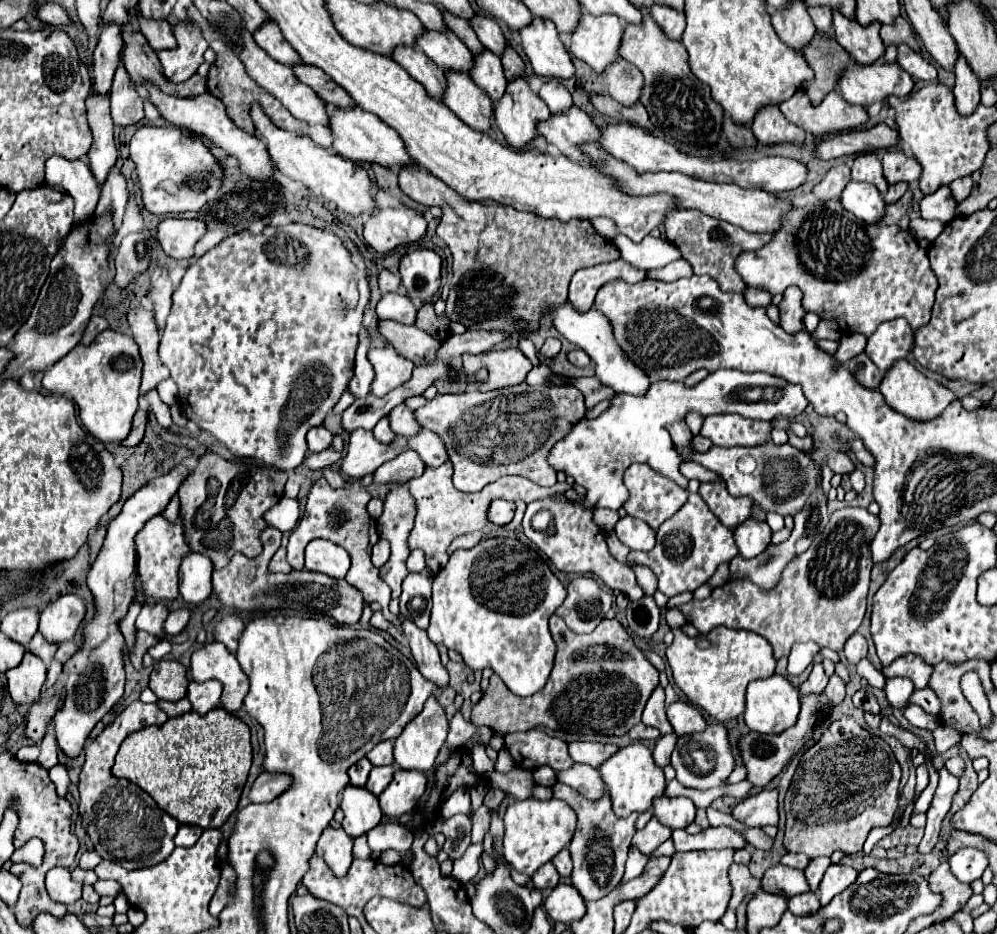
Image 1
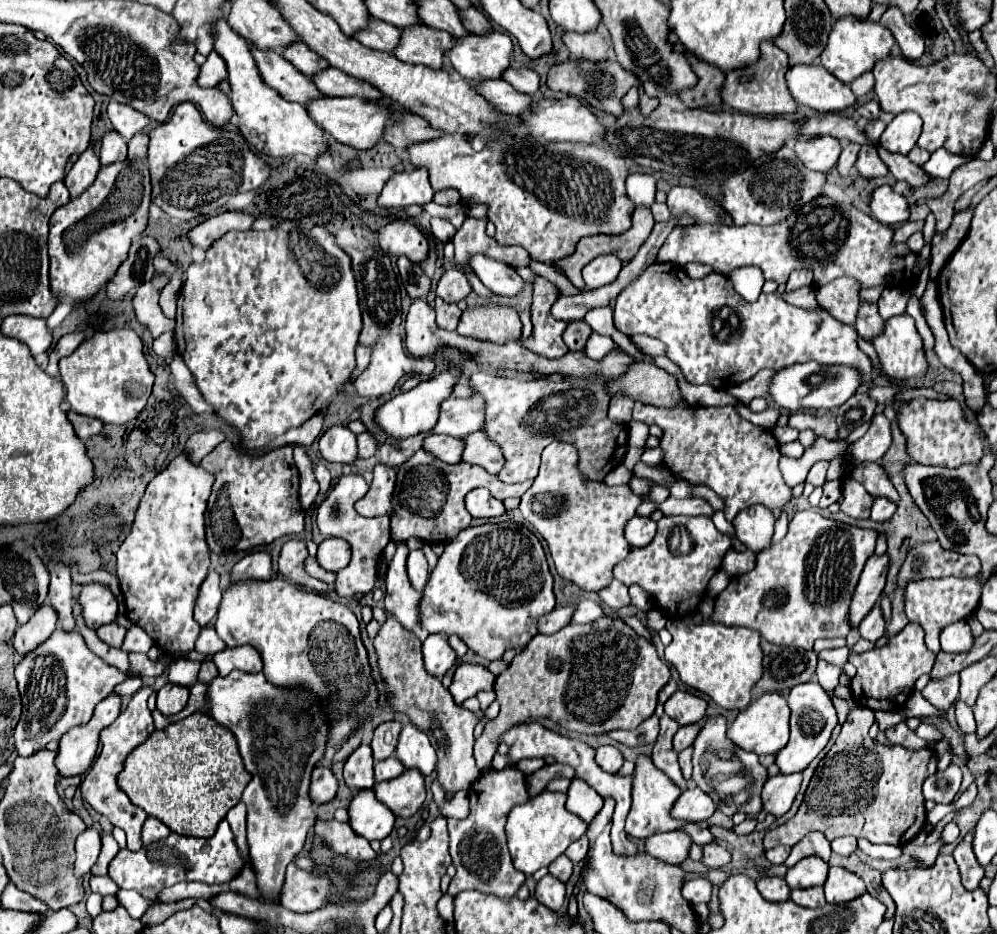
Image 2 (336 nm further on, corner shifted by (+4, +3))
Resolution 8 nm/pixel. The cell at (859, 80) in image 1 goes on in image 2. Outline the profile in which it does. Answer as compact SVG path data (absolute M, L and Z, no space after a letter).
M839 18L831 30L827 48L823 50L821 64L843 84L851 84L861 74L871 72L879 60L889 58L893 46L895 46L895 38L885 26L871 24L869 20L861 22L857 18Z

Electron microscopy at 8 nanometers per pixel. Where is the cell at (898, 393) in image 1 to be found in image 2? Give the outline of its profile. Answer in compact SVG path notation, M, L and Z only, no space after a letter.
M909 314L887 320L883 334L871 344L875 346L881 368L887 376L897 380L925 376L927 358L923 342L915 330L915 320Z

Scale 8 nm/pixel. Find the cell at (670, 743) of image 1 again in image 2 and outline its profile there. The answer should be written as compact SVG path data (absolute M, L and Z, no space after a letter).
M699 724L681 726L681 728L679 728L679 732L677 732L677 734L675 734L675 738L673 738L673 750L675 750L675 752L681 752L681 750L689 748L689 746L693 744L693 740L695 740L697 732L699 732Z

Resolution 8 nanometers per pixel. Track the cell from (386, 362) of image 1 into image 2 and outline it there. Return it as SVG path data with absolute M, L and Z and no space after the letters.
M387 334L383 338L379 338L375 348L371 350L371 364L355 380L355 388L357 388L357 394L363 396L363 398L379 398L379 396L389 394L395 388L395 384L399 382L399 378L403 378L403 376L429 378L433 374L433 370L435 370L435 362L431 358L415 358L415 356L411 356L405 350L403 340L401 340L399 334Z

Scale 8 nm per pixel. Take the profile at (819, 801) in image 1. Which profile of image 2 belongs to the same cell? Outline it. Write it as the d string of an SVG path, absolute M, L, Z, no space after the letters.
M857 706L849 712L835 746L819 762L815 776L811 778L811 782L807 786L805 800L799 806L797 814L791 820L787 820L785 824L781 824L765 834L765 840L763 840L765 850L775 848L777 844L795 846L807 832L813 832L813 830L823 832L827 836L827 840L835 840L839 836L853 834L853 836L867 838L871 844L895 844L895 846L903 846L905 842L915 838L919 830L923 830L925 800L921 794L921 786L923 786L925 778L937 770L935 752L929 748L911 750L905 746L883 746L881 742L877 742L869 736L869 728L873 722L875 722L875 716L873 716L873 710L869 710L869 708Z

